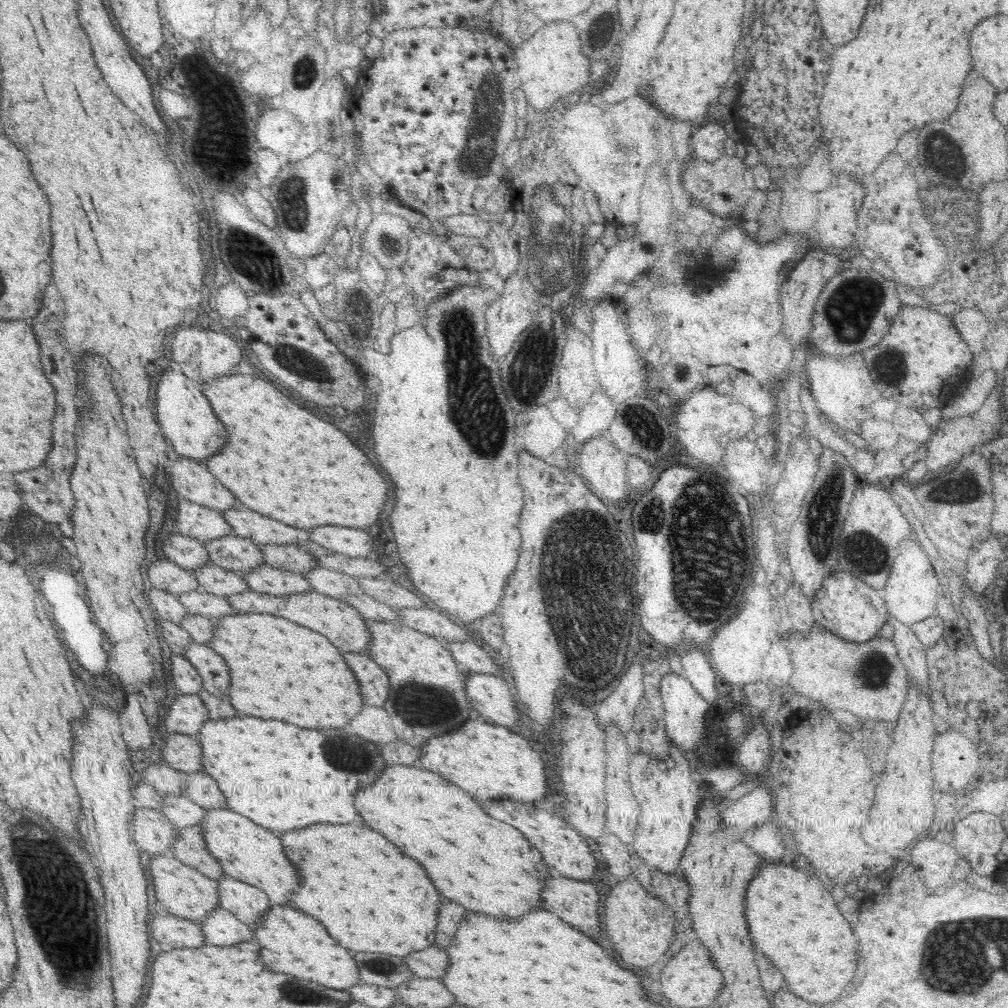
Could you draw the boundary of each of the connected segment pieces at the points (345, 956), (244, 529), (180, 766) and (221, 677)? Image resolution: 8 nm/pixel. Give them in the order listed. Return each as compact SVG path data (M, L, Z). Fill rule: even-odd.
M272 906L256 928L252 928L254 943L260 945L260 962L270 972L288 972L288 976L298 976L304 980L314 980L322 987L337 991L346 991L356 983L360 983L360 971L353 953L340 948L332 936L324 930L324 926L312 916L304 916L288 906ZM298 938L298 944L296 944Z
M246 506L232 510L227 516L233 528L232 534L248 538L259 546L270 543L299 545L302 541L310 540L309 531L288 526Z
M177 733L169 736L161 746L160 761L190 776L204 772L201 744L197 736Z
M190 642L183 655L192 663L203 680L203 686L208 686L208 692L214 696L228 694L230 674L224 658L216 654L209 643Z

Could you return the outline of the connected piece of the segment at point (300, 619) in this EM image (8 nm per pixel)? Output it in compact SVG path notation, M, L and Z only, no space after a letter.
M318 592L298 593L289 595L260 594L258 606L264 606L266 613L282 616L285 619L298 623L319 632L334 646L338 646L344 652L365 652L366 646L370 644L371 636L367 629L367 620L347 601L347 598L329 597Z

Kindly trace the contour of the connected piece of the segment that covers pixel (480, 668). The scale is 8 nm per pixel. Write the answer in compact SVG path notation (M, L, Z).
M470 642L452 646L452 655L468 672L505 676L506 671L482 647Z

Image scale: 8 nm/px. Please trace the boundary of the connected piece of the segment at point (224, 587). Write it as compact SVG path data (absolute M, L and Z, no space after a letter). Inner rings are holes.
M214 563L203 564L190 573L199 584L200 594L205 591L216 594L218 598L232 599L232 594L238 594L236 590L244 590L244 582L246 588L252 588L252 582L245 575L217 567Z

